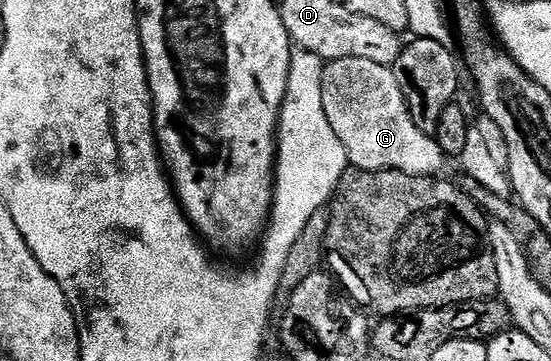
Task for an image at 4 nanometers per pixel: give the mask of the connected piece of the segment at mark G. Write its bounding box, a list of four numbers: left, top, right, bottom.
[322,59,446,177]

